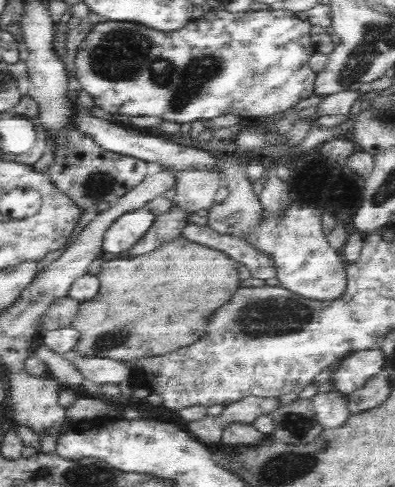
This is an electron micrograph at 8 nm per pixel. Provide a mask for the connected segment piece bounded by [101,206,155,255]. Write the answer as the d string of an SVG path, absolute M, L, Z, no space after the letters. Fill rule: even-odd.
M146 206L122 213L103 234L102 253L119 255L128 252L146 234L154 217Z

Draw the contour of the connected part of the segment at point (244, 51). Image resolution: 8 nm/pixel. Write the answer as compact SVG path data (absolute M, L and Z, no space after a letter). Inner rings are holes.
M216 10L168 35L134 23L99 23L78 46L72 80L74 85L88 92L98 108L112 115L160 116L177 124L211 121L227 114L244 119L277 115L313 93L317 74L307 63L316 51L310 35L311 26L295 14L276 10L242 14Z

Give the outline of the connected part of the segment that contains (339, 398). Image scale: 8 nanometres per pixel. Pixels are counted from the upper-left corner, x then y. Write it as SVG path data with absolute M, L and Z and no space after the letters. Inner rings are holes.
M336 392L316 394L311 398L315 417L318 424L324 429L333 429L342 426L349 415L347 397Z

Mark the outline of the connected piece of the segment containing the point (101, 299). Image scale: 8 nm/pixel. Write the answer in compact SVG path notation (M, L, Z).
M183 236L163 244L152 254L134 256L130 260L106 260L102 253L98 258L102 260L102 267L97 274L99 291L92 300L79 305L70 326L78 333L78 340L72 350L76 358L105 358L128 365L142 358L164 356L174 350L192 346L204 338L212 314L228 304L241 287L236 271L237 262L217 250L188 242Z

